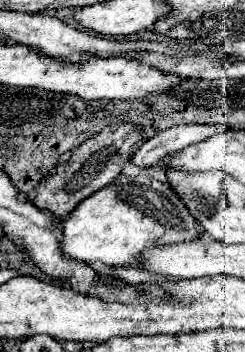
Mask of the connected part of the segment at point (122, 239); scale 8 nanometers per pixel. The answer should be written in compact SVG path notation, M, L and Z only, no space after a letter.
M120 173L110 185L80 201L62 223L62 233L60 249L64 255L84 263L98 261L110 267L132 267L132 257L152 245L172 245L202 237L196 219L164 181L126 173Z

